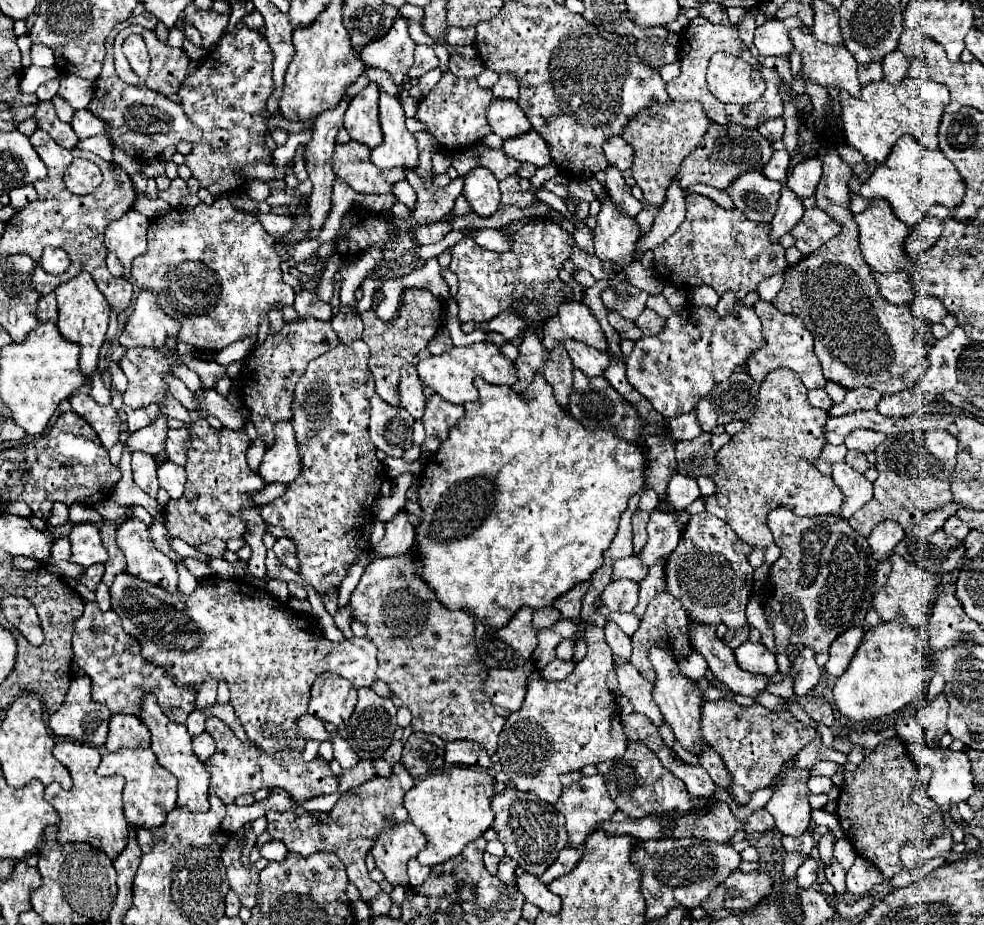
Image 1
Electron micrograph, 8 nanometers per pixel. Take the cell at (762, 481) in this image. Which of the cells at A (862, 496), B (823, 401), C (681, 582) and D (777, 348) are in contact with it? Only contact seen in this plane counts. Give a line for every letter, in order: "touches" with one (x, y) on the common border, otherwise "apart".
A: touches (841, 493)
B: touches (813, 405)
C: touches (731, 528)
D: touches (789, 370)

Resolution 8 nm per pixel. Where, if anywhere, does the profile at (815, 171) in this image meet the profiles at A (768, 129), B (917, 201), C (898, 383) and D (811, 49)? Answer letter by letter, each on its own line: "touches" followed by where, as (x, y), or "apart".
A: apart
B: apart
C: touches (821, 172)
D: apart

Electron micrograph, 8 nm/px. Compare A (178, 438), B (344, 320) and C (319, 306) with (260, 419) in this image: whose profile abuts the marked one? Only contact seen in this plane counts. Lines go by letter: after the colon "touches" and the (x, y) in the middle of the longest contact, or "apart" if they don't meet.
A: apart
B: touches (334, 331)
C: touches (314, 317)

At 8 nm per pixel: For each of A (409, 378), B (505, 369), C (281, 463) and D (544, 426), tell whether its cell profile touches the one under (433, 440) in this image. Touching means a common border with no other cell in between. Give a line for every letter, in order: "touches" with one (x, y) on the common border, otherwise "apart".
A: touches (424, 409)
B: touches (447, 400)
C: apart
D: touches (447, 433)

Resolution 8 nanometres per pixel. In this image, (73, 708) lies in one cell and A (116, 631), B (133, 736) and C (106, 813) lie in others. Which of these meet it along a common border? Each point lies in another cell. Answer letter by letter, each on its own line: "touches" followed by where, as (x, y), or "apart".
A: touches (93, 698)
B: touches (107, 731)
C: touches (80, 741)

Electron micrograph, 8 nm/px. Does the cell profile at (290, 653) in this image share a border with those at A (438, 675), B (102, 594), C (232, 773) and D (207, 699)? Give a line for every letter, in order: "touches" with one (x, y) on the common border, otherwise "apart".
A: touches (376, 654)
B: touches (110, 598)
C: touches (276, 752)
D: touches (205, 677)

